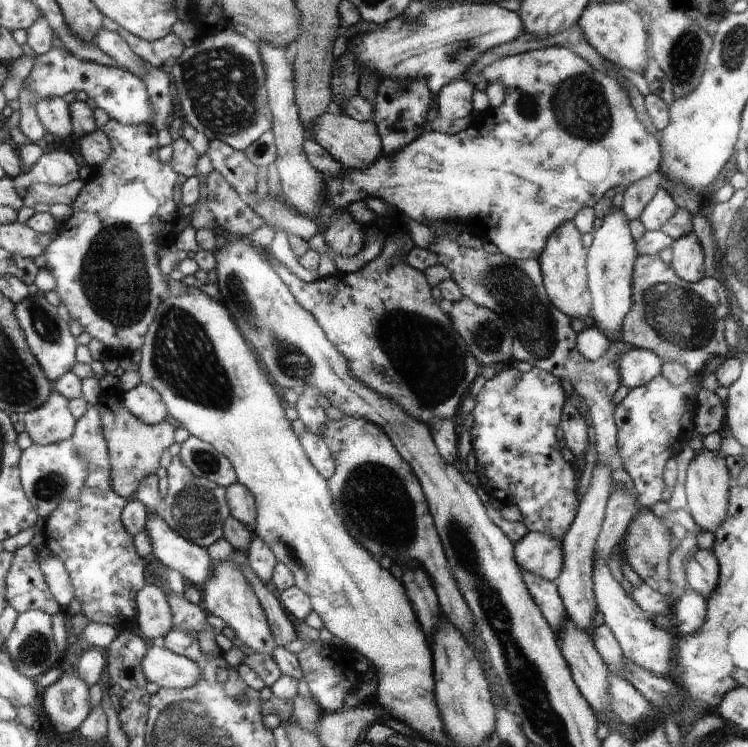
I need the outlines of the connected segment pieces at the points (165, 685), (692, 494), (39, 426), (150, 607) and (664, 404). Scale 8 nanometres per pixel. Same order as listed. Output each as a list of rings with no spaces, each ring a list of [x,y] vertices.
[[[150,646],[142,667],[146,679],[161,689],[185,690],[203,678],[199,664],[165,647]]]
[[[703,448],[695,454],[686,472],[688,505],[685,510],[701,530],[708,530],[711,533],[715,533],[728,520],[728,494],[731,494],[728,490],[728,482],[731,482],[731,476],[728,476],[729,469],[726,468],[727,462],[724,460],[722,453]]]
[[[54,389],[40,407],[24,414],[23,419],[25,432],[33,443],[40,445],[70,440],[78,423],[71,413],[70,402]]]
[[[145,584],[135,597],[135,629],[149,643],[156,637],[164,637],[172,630],[172,616],[164,594],[162,589]]]
[[[658,376],[649,384],[630,390],[626,398],[615,406],[619,456],[634,483],[638,504],[646,509],[651,510],[657,502],[661,502],[666,486],[666,465],[674,456],[674,446],[680,444],[682,430],[692,424],[696,402],[695,383],[691,376],[681,386],[676,387]]]

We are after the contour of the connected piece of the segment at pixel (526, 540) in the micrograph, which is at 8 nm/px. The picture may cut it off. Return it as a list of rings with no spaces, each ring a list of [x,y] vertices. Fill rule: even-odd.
[[[529,531],[515,543],[515,561],[522,571],[548,581],[556,581],[563,566],[562,539]]]

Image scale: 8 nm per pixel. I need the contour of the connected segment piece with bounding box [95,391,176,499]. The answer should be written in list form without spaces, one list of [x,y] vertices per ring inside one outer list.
[[[102,391],[98,396],[95,408],[99,410],[103,436],[107,443],[112,491],[126,499],[136,493],[138,486],[161,467],[159,458],[162,452],[175,442],[176,428],[167,421],[156,425],[146,425],[124,407],[122,397],[117,397],[116,394],[108,391]]]

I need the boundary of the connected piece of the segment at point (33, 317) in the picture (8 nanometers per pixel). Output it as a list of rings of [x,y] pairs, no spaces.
[[[29,295],[28,298],[22,300],[20,304],[16,305],[15,308],[20,306],[20,321],[19,324],[23,328],[23,332],[26,334],[27,344],[30,346],[32,353],[38,358],[39,368],[42,370],[44,377],[48,381],[55,384],[64,374],[67,374],[76,364],[75,354],[77,352],[77,344],[75,342],[75,337],[72,336],[69,330],[69,323],[65,314],[62,312],[61,308],[56,308],[51,306],[45,298],[36,297],[34,295]]]

